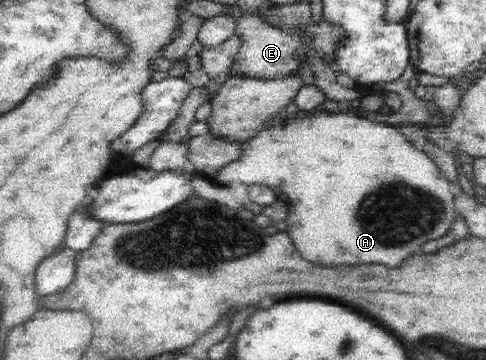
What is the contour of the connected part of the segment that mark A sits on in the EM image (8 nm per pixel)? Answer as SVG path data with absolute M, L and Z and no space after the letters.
M320 113L312 115L306 119L290 119L282 121L268 131L261 131L252 139L244 143L241 156L227 163L224 167L212 172L212 179L222 186L229 186L232 182L240 182L244 185L264 185L268 187L280 187L286 193L288 202L288 216L285 219L287 224L287 234L292 237L296 250L308 257L308 261L316 265L370 265L370 263L380 263L380 265L400 265L404 257L410 257L412 253L420 251L420 247L426 241L436 241L445 237L448 231L452 230L451 225L458 221L457 210L454 207L454 195L450 192L450 185L440 168L428 158L423 150L416 149L406 138L398 132L394 126L387 126L378 122L378 127L374 127L372 120L362 119L362 116L350 115L346 113Z

